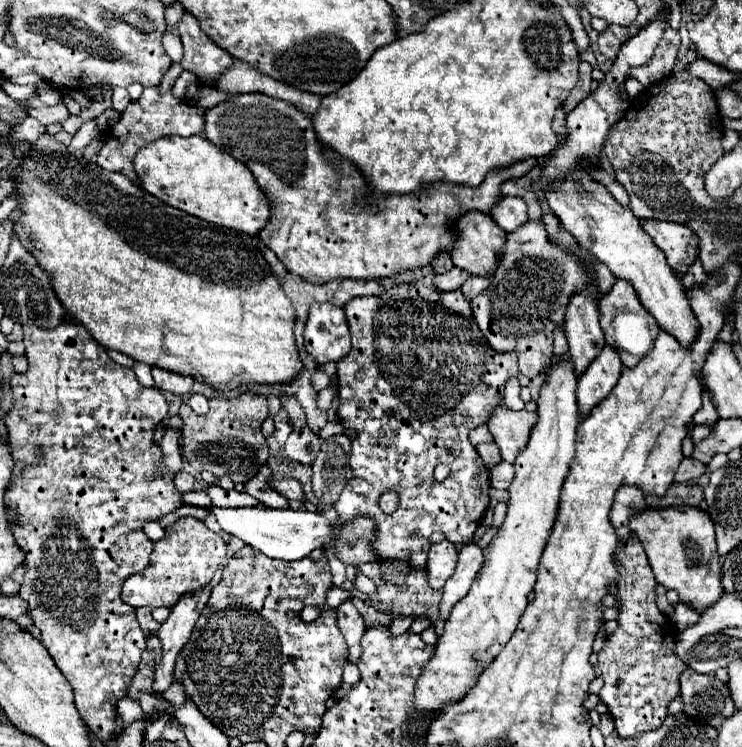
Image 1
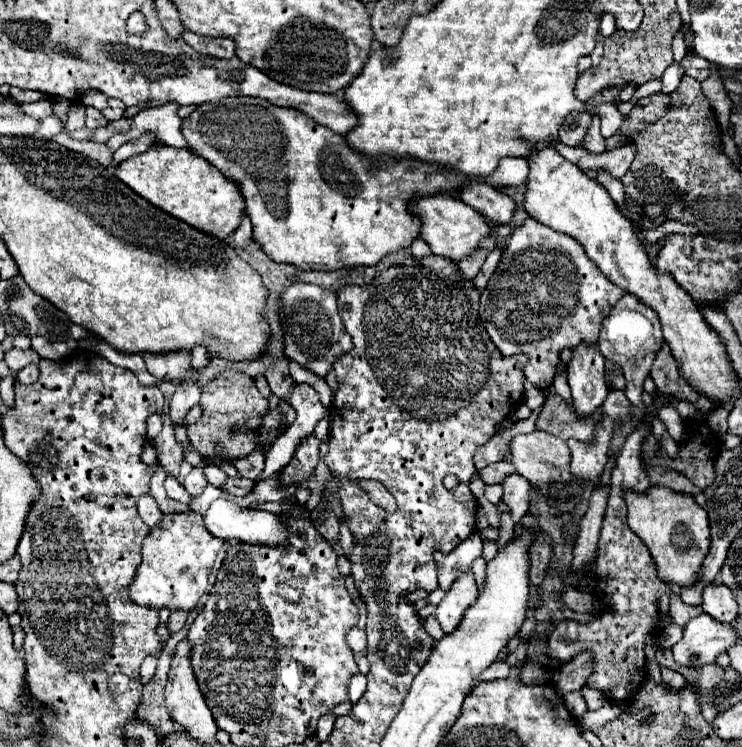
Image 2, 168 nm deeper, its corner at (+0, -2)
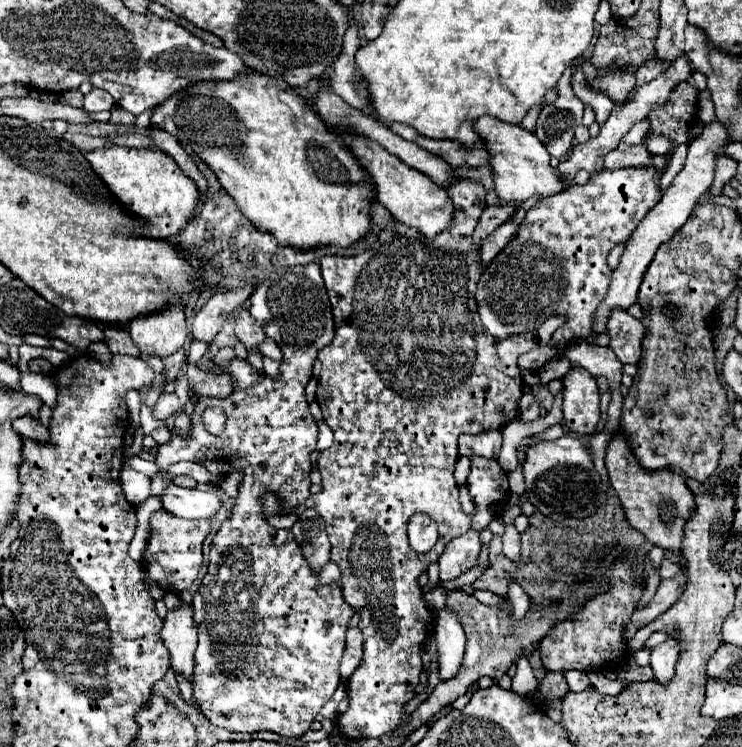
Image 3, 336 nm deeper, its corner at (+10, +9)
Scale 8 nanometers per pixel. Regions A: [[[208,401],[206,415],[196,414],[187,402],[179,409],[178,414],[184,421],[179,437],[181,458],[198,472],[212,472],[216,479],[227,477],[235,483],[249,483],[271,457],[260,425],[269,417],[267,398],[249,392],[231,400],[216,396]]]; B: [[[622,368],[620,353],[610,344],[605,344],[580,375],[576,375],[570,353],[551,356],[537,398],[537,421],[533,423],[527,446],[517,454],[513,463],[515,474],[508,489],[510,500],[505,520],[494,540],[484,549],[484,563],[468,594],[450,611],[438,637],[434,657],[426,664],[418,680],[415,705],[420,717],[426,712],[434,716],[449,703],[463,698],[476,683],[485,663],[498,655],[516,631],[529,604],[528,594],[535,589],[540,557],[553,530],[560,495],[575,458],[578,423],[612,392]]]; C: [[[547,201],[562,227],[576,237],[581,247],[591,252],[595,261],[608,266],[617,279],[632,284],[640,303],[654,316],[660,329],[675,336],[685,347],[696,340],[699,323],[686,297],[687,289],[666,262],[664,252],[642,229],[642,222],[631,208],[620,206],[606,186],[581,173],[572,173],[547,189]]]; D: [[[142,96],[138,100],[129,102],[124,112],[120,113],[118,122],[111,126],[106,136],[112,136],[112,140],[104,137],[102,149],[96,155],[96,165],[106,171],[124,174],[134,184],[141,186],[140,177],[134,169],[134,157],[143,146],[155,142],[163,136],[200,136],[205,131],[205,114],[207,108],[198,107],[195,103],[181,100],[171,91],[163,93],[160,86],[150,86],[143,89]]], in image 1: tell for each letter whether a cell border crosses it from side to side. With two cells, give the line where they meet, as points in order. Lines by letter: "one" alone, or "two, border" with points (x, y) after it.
A: one
B: two, border (578, 375), (576, 377), (576, 402), (580, 419)
C: one
D: one

